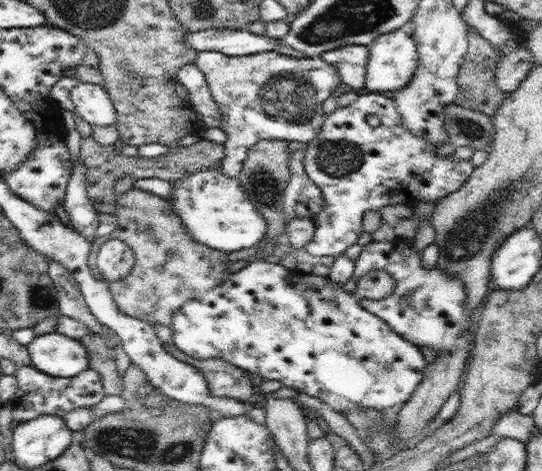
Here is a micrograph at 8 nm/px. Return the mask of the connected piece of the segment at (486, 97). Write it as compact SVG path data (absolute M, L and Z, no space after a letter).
M473 27L468 28L467 35L468 50L463 66L460 68L460 75L458 76L459 91L455 104L483 112L487 116L492 117L495 111L499 109L499 105L505 100L507 94L495 85L494 72L495 67L500 62L500 55L487 40L484 40L481 35L477 34Z

